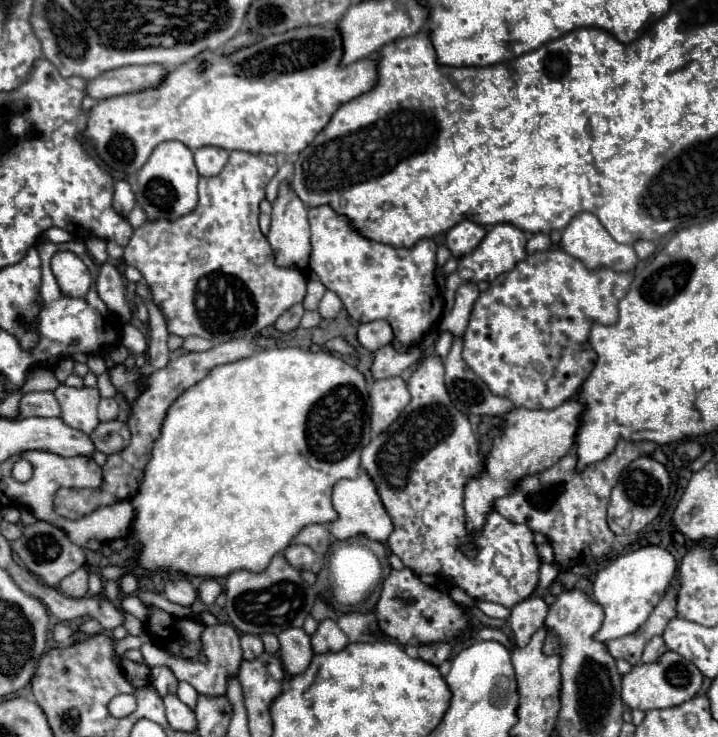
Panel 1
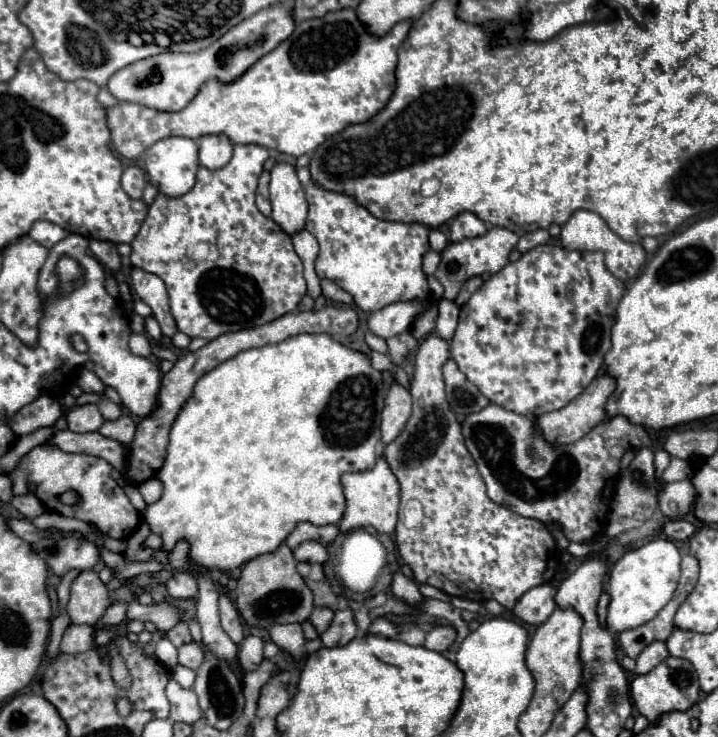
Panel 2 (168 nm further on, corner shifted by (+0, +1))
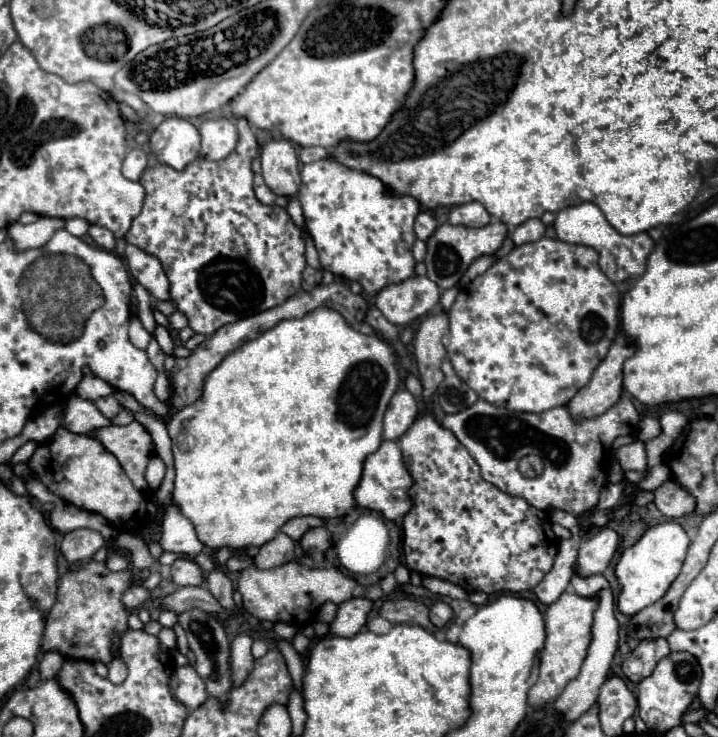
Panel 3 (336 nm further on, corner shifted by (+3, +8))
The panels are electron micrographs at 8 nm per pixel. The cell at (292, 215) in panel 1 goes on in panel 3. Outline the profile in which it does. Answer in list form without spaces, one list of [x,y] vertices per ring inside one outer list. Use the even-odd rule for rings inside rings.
[[[272,138],[260,150],[262,176],[272,192],[294,196],[300,188],[298,156],[290,140]]]

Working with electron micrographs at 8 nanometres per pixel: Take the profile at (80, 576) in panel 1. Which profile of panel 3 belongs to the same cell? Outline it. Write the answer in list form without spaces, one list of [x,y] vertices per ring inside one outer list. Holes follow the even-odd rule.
[[[86,562],[78,570],[70,570],[60,578],[58,600],[46,616],[46,632],[42,640],[42,652],[60,652],[64,658],[82,658],[86,662],[102,662],[110,664],[114,660],[112,654],[112,636],[122,636],[128,630],[128,610],[122,604],[122,594],[132,586],[132,572],[112,572],[104,562]]]

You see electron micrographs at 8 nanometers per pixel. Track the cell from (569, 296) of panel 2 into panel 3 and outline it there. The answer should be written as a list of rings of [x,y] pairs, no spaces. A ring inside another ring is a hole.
[[[544,236],[538,242],[512,248],[482,276],[476,276],[460,290],[448,312],[450,330],[442,338],[442,344],[458,376],[466,380],[482,400],[514,412],[538,414],[556,406],[566,406],[570,398],[588,384],[592,372],[612,346],[614,334],[620,330],[618,310],[620,294],[614,282],[600,270],[598,252],[588,246],[566,244]]]

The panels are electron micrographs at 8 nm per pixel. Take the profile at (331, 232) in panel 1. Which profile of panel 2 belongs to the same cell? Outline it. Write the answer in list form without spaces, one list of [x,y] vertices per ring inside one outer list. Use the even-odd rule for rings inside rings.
[[[307,167],[297,169],[297,177],[303,183],[309,201],[309,217],[305,229],[319,241],[319,257],[315,261],[315,271],[321,279],[331,279],[341,289],[345,289],[353,297],[353,303],[365,313],[381,311],[381,307],[387,307],[389,303],[425,301],[429,291],[427,277],[423,273],[423,257],[429,251],[429,229],[425,225],[375,219],[365,207],[357,205],[351,197],[325,191],[315,185],[309,177]]]

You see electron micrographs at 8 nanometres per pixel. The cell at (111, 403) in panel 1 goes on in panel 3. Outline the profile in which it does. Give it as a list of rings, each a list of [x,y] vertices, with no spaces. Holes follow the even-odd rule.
[[[114,396],[98,398],[94,404],[96,404],[96,408],[98,408],[106,418],[114,418],[114,416],[120,412],[120,408],[122,408]]]

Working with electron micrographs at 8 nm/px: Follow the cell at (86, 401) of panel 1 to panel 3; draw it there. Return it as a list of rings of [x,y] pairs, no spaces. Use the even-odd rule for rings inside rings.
[[[72,396],[64,410],[64,428],[74,434],[88,434],[92,436],[94,430],[110,426],[110,420],[100,414],[100,410],[90,400],[82,400],[78,396]]]

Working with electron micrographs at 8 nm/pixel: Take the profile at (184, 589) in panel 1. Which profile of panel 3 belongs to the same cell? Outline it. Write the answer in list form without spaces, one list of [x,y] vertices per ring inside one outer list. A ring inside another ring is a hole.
[[[178,558],[172,564],[172,580],[178,586],[202,586],[204,584],[202,568],[192,560]]]

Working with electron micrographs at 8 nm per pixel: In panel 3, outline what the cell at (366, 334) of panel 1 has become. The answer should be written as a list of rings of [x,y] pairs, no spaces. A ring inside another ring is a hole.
[[[412,276],[404,282],[386,286],[376,296],[376,308],[396,326],[414,322],[436,308],[442,290],[428,276]]]

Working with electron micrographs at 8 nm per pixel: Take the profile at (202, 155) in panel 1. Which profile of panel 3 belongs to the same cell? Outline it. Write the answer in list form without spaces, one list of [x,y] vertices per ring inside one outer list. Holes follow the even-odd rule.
[[[206,118],[200,124],[202,136],[202,150],[200,154],[208,160],[222,160],[226,158],[238,144],[238,130],[236,124],[228,118]]]

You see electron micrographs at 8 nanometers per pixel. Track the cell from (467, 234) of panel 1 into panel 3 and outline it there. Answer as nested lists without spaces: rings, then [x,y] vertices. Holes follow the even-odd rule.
[[[480,202],[454,206],[448,218],[450,218],[450,224],[464,224],[464,226],[486,226],[490,222],[490,214]]]

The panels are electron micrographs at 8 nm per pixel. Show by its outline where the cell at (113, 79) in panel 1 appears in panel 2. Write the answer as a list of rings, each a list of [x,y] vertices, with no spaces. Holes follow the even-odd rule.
[[[277,5],[255,13],[253,17],[241,21],[233,29],[229,29],[221,39],[199,53],[171,53],[165,51],[161,55],[131,63],[123,67],[115,75],[111,75],[107,89],[119,101],[139,103],[157,111],[181,111],[199,91],[199,87],[207,79],[219,79],[229,83],[243,75],[259,57],[273,51],[281,41],[285,41],[295,29],[293,13],[289,5]]]

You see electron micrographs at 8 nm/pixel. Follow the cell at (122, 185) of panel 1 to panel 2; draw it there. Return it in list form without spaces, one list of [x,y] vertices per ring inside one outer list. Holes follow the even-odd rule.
[[[129,167],[123,171],[121,177],[121,187],[123,191],[131,197],[131,199],[141,199],[141,193],[145,189],[147,181],[145,181],[145,173],[139,167]]]

